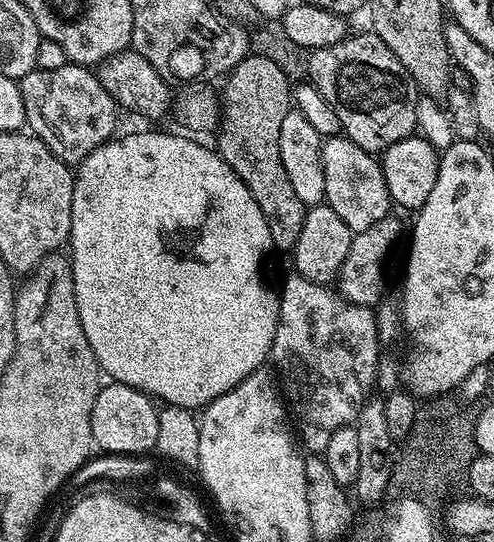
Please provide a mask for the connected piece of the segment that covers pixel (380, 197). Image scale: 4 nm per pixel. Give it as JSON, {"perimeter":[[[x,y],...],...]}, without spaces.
{"perimeter":[[[345,134],[327,138],[323,142],[322,168],[325,206],[335,211],[350,231],[357,233],[368,229],[371,225],[376,225],[376,221],[391,214],[392,204],[381,162],[371,152],[347,139]]]}

